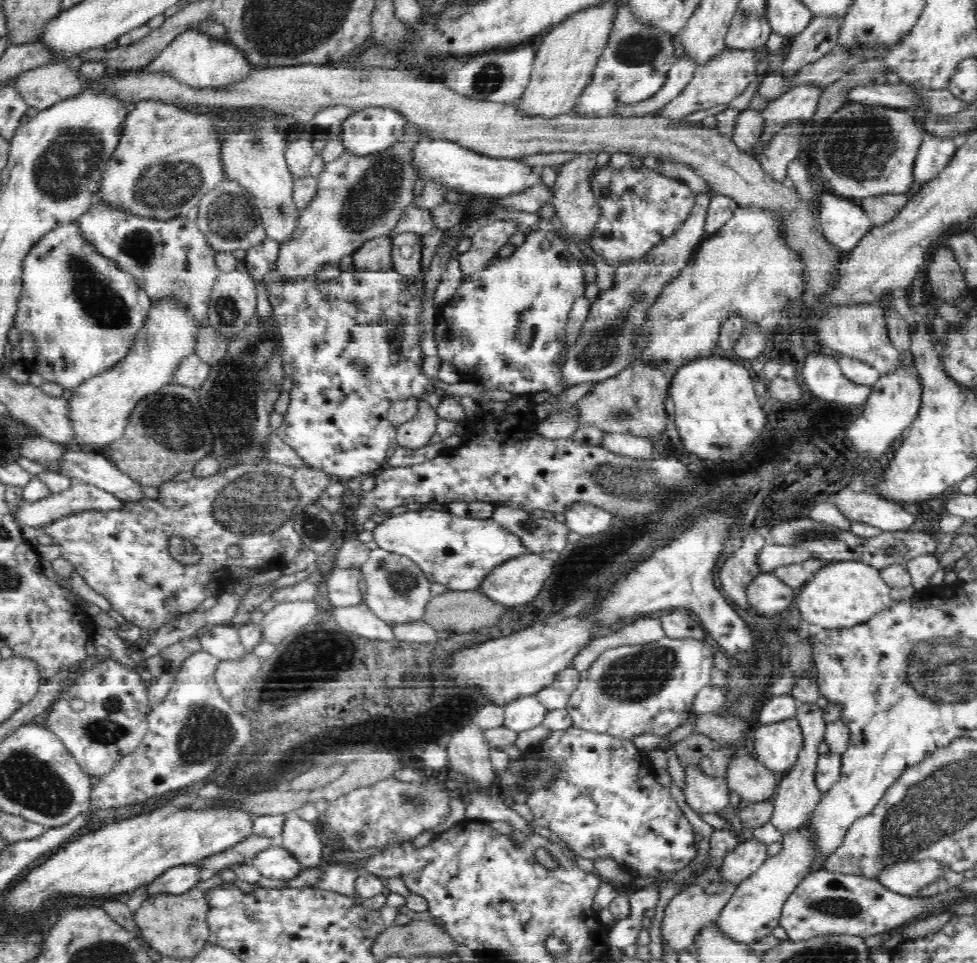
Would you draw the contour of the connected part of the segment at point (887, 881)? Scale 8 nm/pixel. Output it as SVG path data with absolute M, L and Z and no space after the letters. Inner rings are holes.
M934 859L900 861L880 872L876 880L891 891L911 896L936 877L945 878L943 874L946 869L950 868Z

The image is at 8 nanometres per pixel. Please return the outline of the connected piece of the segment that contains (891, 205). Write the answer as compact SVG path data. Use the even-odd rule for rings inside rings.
M883 194L858 200L860 206L866 211L872 226L890 222L909 201L910 194Z

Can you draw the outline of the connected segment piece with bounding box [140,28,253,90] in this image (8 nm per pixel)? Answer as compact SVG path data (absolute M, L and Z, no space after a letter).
M194 28L174 38L165 50L160 52L160 56L147 66L140 69L142 72L167 73L179 82L200 90L204 88L218 88L231 86L239 80L247 78L253 70L238 48L225 43L223 40L213 39L209 35L200 33Z

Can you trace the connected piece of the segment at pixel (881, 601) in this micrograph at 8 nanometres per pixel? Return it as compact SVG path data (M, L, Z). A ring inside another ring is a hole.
M832 562L824 565L804 585L796 598L796 606L806 622L822 629L850 629L869 620L893 602L891 589L882 581L879 570L864 562Z

